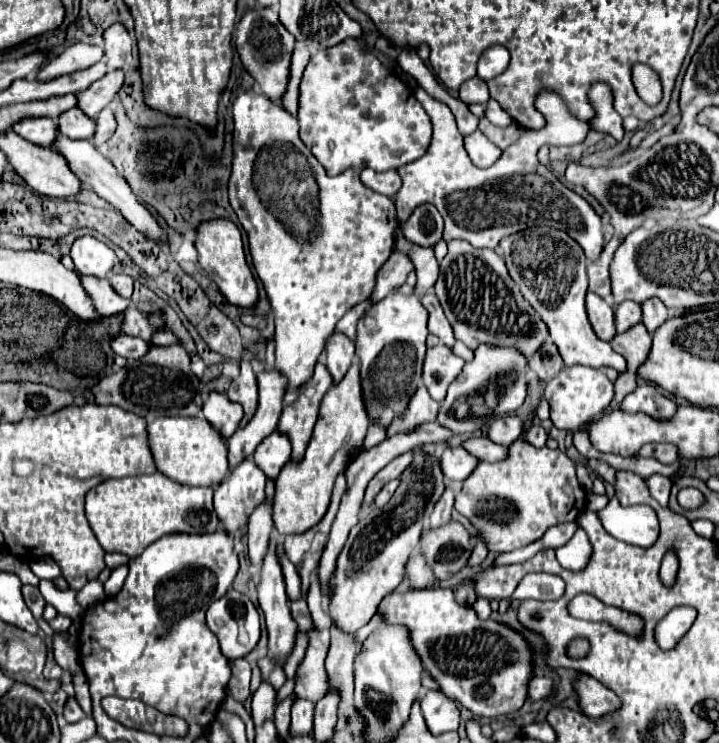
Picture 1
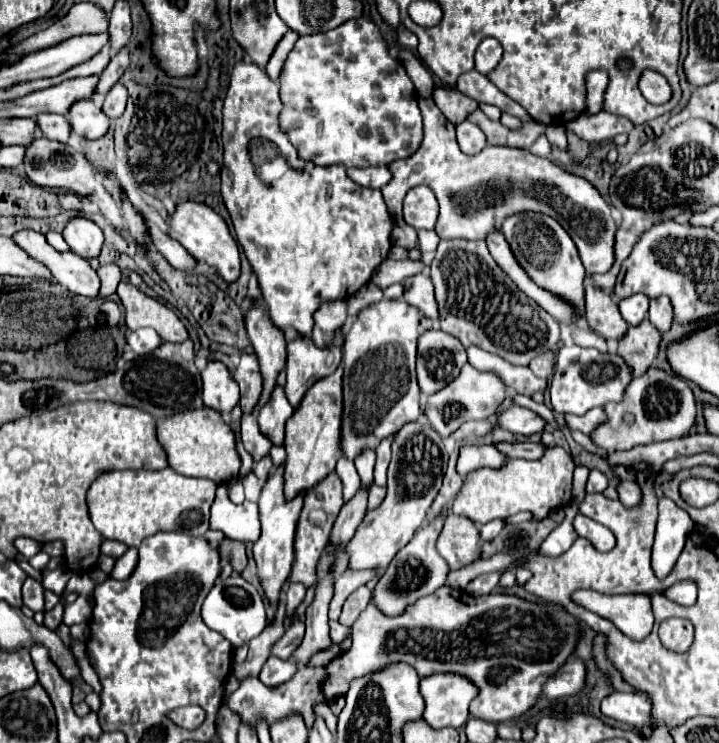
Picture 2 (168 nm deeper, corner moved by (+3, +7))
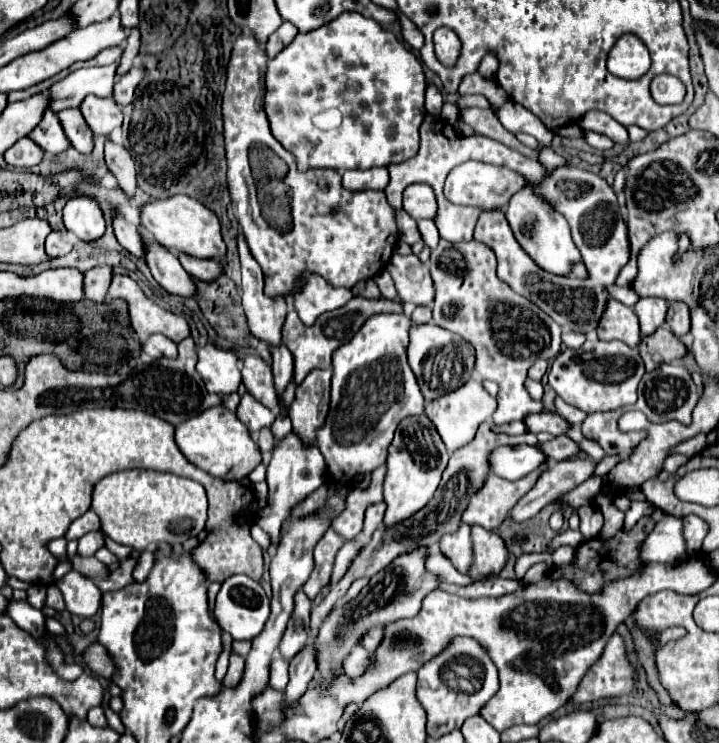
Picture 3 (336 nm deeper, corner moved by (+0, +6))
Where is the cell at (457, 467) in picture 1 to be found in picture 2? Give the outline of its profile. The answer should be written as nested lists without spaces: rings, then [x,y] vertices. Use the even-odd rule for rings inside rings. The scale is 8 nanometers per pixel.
[[[463,446],[457,460],[457,470],[461,476],[467,476],[479,468],[503,468],[509,456],[499,452],[495,446]]]

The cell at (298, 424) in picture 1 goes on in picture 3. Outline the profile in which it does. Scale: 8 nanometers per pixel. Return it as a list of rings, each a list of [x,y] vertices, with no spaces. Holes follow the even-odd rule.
[[[354,297],[348,305],[344,305],[342,309],[336,309],[334,313],[324,313],[318,319],[318,325],[314,327],[306,327],[302,325],[298,313],[294,309],[290,309],[290,313],[286,315],[286,325],[282,329],[282,343],[290,349],[292,357],[294,357],[294,381],[296,385],[300,385],[304,381],[304,377],[314,371],[314,369],[330,369],[332,367],[332,353],[346,345],[362,327],[362,323],[376,313],[400,313],[402,305],[388,301],[388,299],[378,299],[378,301],[370,301],[364,297]]]

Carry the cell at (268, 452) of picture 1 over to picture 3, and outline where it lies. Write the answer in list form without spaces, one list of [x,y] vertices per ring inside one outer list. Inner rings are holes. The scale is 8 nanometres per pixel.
[[[282,345],[282,349],[270,349],[272,351],[272,357],[274,357],[274,363],[272,363],[272,371],[274,371],[274,385],[276,385],[276,395],[278,395],[278,403],[280,403],[280,415],[288,415],[288,407],[284,405],[284,391],[288,387],[288,383],[292,381],[292,371],[294,371],[294,365],[292,365],[292,357],[290,357],[290,351]]]

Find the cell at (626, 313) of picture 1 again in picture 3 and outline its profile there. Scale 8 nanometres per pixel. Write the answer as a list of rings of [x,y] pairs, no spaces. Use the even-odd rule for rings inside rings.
[[[642,297],[634,305],[634,311],[636,311],[638,321],[640,321],[642,335],[654,333],[654,329],[658,329],[664,323],[666,309],[668,309],[668,303],[664,299],[658,299],[658,297]]]

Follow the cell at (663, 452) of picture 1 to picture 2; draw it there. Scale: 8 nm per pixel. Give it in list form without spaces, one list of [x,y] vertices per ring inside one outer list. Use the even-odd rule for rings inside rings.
[[[651,366],[643,376],[631,380],[625,400],[615,404],[605,404],[607,424],[599,424],[591,434],[591,442],[603,450],[631,450],[639,444],[651,444],[659,440],[671,440],[687,434],[695,422],[695,396],[689,388],[689,382],[675,372],[667,372],[663,368]],[[633,414],[635,422],[625,424],[623,416]]]

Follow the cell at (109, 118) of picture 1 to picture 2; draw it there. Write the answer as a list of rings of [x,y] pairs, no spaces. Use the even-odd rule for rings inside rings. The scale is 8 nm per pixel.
[[[117,82],[117,84],[111,88],[111,92],[107,92],[107,96],[105,96],[103,112],[107,112],[107,116],[109,116],[111,120],[115,120],[117,116],[123,114],[125,104],[127,104],[127,98],[129,98],[127,88],[125,88],[121,82]]]

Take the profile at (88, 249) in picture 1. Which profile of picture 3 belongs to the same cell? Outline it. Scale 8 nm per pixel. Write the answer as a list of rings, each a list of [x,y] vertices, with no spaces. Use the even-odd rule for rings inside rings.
[[[74,197],[64,207],[64,225],[82,241],[96,241],[104,235],[104,215],[92,197]]]

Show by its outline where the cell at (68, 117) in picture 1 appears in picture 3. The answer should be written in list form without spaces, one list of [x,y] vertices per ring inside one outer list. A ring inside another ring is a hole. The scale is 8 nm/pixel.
[[[86,97],[80,105],[80,111],[88,127],[92,129],[94,137],[110,135],[116,127],[122,125],[122,107],[116,105],[112,97],[108,99]]]

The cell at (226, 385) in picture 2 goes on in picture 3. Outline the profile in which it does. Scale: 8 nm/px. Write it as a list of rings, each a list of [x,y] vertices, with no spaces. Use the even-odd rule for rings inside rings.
[[[206,345],[198,349],[198,373],[202,375],[208,393],[228,395],[238,391],[240,387],[240,369],[238,359],[232,351],[218,349],[214,345]]]

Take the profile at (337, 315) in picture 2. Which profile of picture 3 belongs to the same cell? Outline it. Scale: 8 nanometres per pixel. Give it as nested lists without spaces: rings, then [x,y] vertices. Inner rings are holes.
[[[308,275],[304,289],[294,295],[294,307],[304,325],[314,325],[322,313],[344,307],[352,297],[350,289],[332,287],[320,277]]]

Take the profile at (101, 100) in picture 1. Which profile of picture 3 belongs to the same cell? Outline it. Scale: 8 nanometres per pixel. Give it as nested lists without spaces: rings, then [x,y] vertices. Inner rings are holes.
[[[132,29],[130,35],[126,37],[126,45],[124,45],[124,53],[122,53],[122,59],[118,63],[118,69],[116,69],[116,75],[124,75],[130,67],[132,67],[132,61],[134,57],[138,55],[138,49],[140,49],[140,33],[138,29]]]

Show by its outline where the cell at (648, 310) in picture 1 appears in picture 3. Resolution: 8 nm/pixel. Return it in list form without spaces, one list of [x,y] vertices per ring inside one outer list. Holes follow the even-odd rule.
[[[670,301],[668,303],[668,313],[664,325],[676,335],[684,337],[690,331],[690,315],[688,315],[688,305],[682,301]]]

